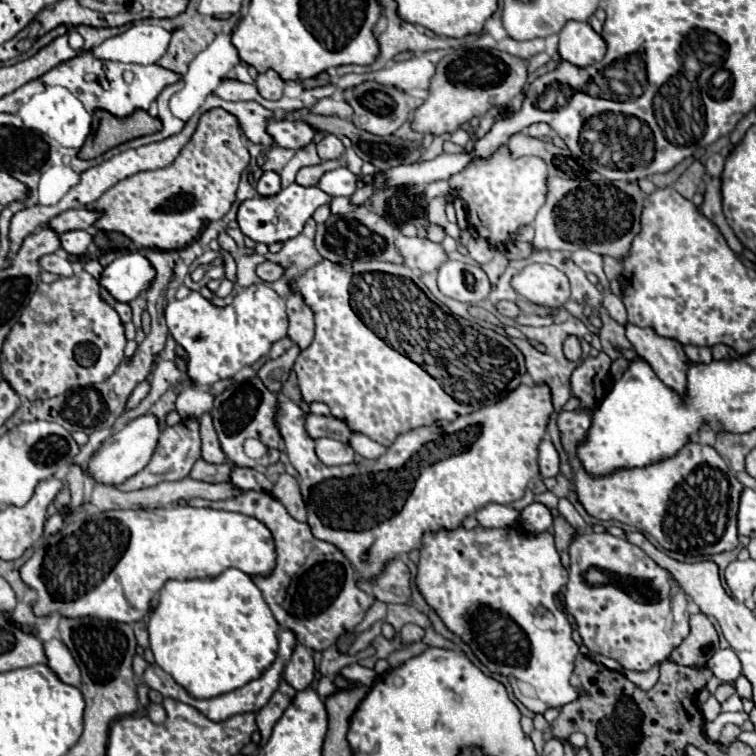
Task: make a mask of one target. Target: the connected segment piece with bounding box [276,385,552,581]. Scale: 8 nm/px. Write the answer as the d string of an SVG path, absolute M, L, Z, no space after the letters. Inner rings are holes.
M520 385L520 389L512 391L504 401L458 417L454 423L446 423L444 427L418 427L398 435L392 447L378 459L364 459L360 465L340 467L328 467L316 457L315 441L304 429L304 411L284 395L278 395L276 425L280 425L286 455L300 475L312 535L338 547L352 563L358 577L368 581L378 577L388 561L404 553L408 555L412 549L420 549L424 533L456 529L468 515L474 515L488 503L508 505L522 499L528 481L536 477L536 445L540 445L540 437L546 433L550 413L552 401L548 401L548 393L544 393L540 385Z

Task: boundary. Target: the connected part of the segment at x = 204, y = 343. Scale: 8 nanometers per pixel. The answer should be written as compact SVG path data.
M250 285L244 291L240 291L234 301L228 307L214 307L210 301L206 301L198 291L192 291L182 301L170 301L164 309L168 331L174 335L174 339L186 349L188 353L188 377L196 381L196 385L210 387L220 379L228 379L234 373L238 373L242 367L254 365L260 357L268 355L270 347L286 337L288 327L288 315L286 315L286 303L284 299L272 291L268 285Z

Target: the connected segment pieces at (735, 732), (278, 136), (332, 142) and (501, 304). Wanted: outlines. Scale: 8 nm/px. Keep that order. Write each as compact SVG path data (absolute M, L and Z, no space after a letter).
M744 723L744 725L725 725L721 732L719 743L722 745L730 745L730 743L734 743L736 737L738 737L742 731L750 731L750 723Z
M290 119L270 121L266 125L266 133L274 139L278 147L286 147L286 149L300 149L308 145L316 135L316 131L310 125L302 121L290 121Z
M326 135L318 145L318 155L322 161L330 161L330 159L342 159L344 155L344 145L336 135Z
M498 301L496 303L496 311L500 315L506 315L506 317L516 317L520 313L520 309L516 307L516 303L512 303L512 301Z

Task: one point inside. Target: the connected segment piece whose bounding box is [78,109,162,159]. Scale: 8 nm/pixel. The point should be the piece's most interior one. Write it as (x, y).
(109, 131)

